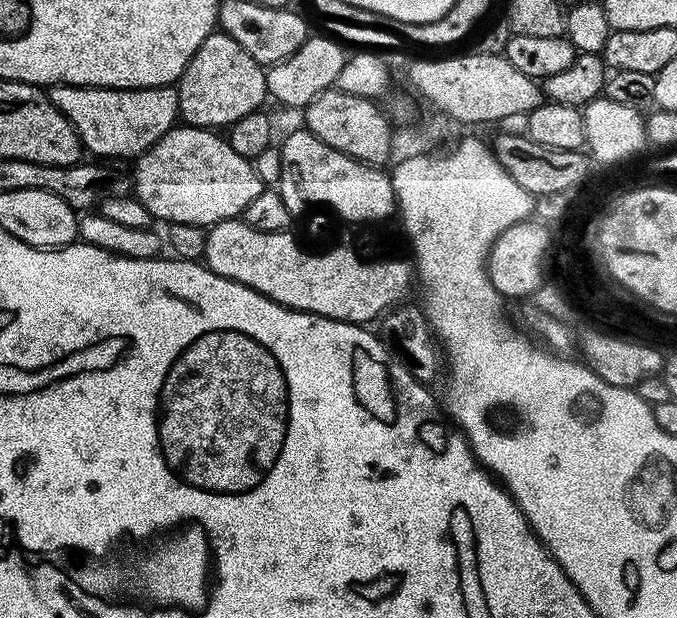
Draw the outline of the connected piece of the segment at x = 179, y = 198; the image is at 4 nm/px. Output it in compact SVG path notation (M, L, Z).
M173 126L154 146L150 146L140 156L135 157L136 169L130 172L132 192L137 200L150 210L153 221L164 220L170 224L198 224L211 226L223 220L243 217L246 206L258 198L266 187L256 173L256 165L251 160L242 158L228 145L223 135L206 128L191 126Z

